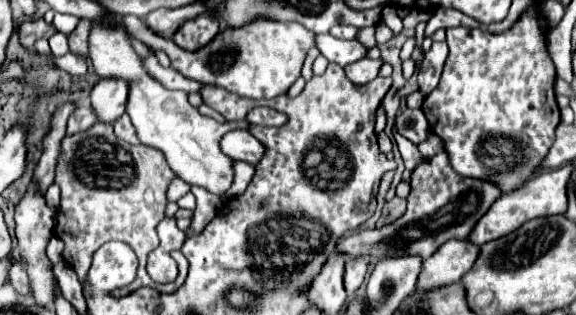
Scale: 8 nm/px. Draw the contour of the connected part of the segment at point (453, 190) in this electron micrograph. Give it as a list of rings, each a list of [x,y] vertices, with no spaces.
[[[440,152],[430,160],[422,160],[412,172],[410,186],[408,210],[396,222],[374,230],[354,232],[338,242],[336,252],[348,258],[370,256],[382,260],[388,256],[420,256],[426,260],[444,242],[452,238],[468,238],[476,222],[488,212],[494,200],[502,196],[502,190],[498,190],[498,186],[492,182],[482,182],[480,178],[462,178],[456,170],[452,170],[446,152]]]

